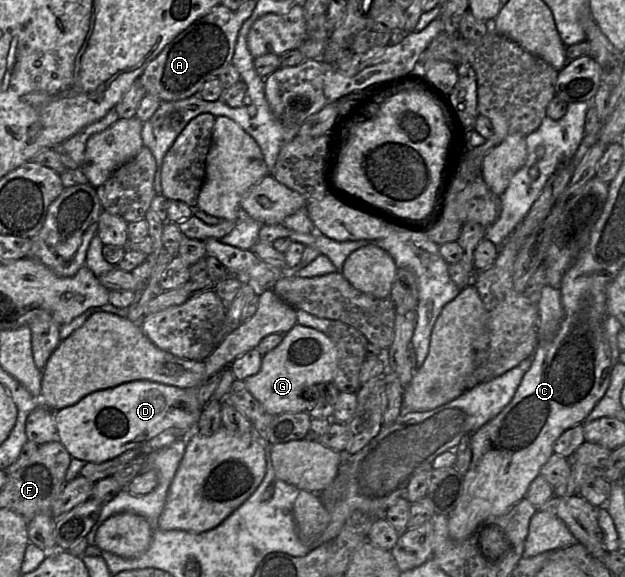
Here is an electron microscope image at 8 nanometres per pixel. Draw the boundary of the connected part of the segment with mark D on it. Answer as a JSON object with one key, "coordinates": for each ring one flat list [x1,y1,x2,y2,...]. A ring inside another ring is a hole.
{"coordinates":[[135,380,92,392,77,403,54,411,57,440,72,458,101,463,143,444,169,429,195,431,204,407,198,401,199,386,179,388,149,380]]}

